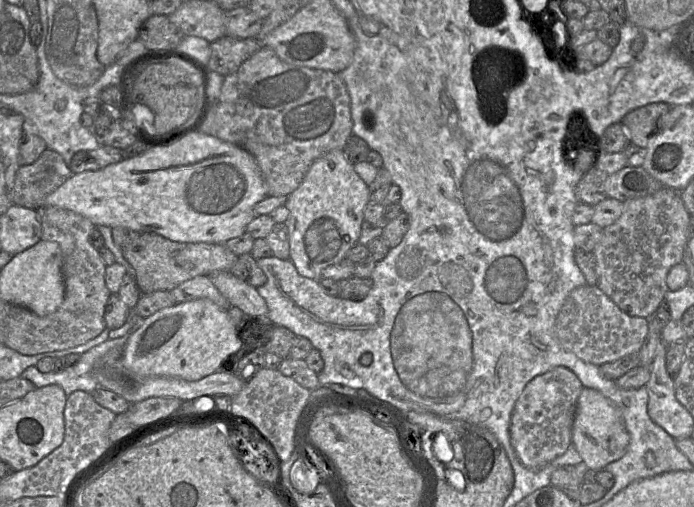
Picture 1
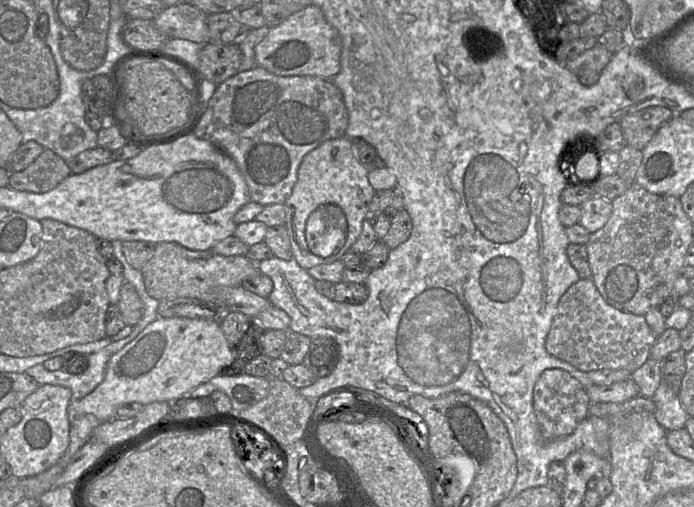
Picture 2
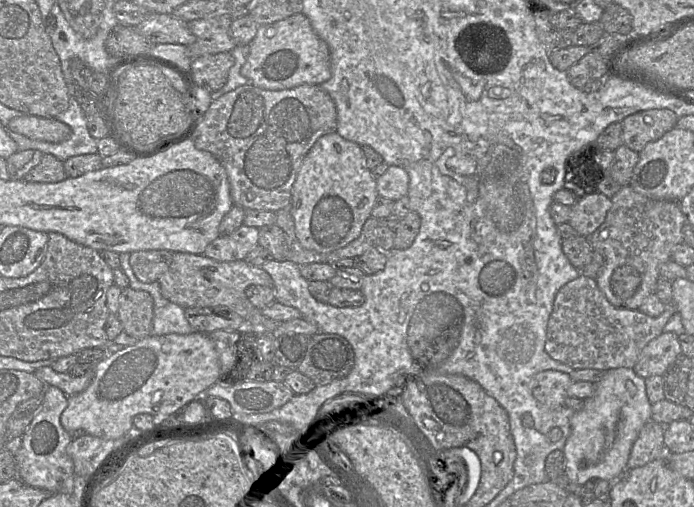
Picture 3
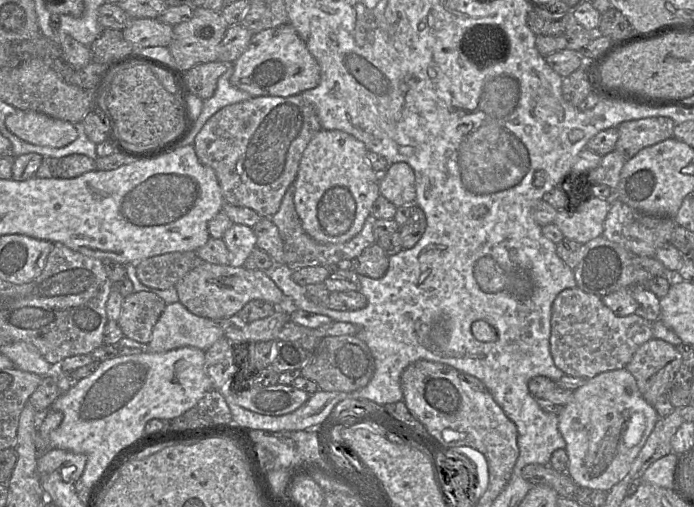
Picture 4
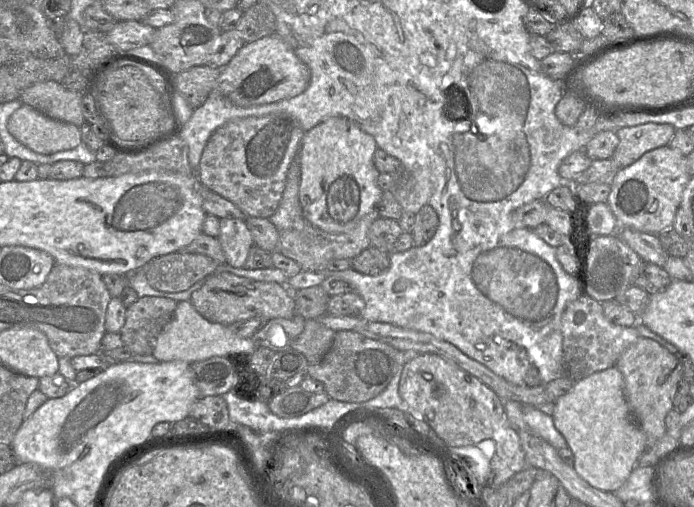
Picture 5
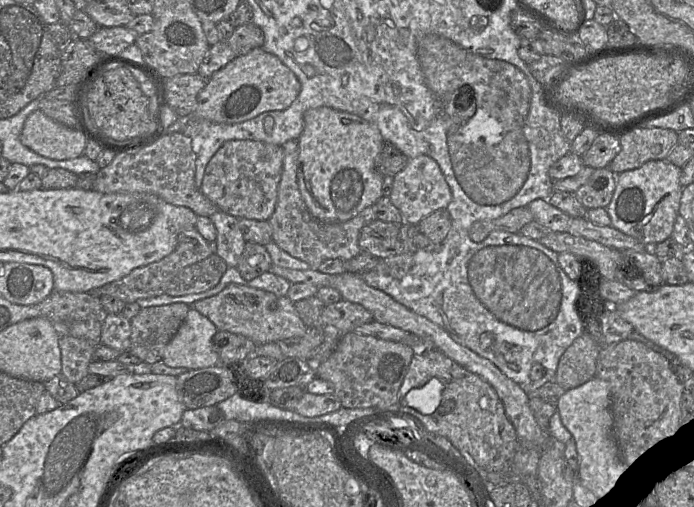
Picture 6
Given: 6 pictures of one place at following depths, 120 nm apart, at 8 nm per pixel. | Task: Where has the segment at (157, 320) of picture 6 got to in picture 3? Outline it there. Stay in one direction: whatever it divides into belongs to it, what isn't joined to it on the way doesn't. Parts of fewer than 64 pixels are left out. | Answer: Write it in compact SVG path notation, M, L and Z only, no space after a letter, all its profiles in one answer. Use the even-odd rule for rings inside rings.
M122 289L117 316L123 331L137 340L144 339L152 334L154 300L148 292Z

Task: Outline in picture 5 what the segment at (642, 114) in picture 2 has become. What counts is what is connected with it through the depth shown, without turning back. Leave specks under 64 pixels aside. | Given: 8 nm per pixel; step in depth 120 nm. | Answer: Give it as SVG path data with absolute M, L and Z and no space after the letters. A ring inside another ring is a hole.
M645 123L620 128L616 133L619 143L611 157L618 168L637 161L643 154L668 145L676 128L667 123Z

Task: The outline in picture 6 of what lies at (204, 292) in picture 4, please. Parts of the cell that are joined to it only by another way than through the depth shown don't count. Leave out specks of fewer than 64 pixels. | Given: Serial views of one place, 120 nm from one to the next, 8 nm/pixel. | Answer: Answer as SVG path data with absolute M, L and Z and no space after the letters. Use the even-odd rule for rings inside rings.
M230 283L218 294L198 300L191 307L207 317L218 330L245 336L256 345L299 338L307 332L294 303L287 296L277 296L241 284Z

